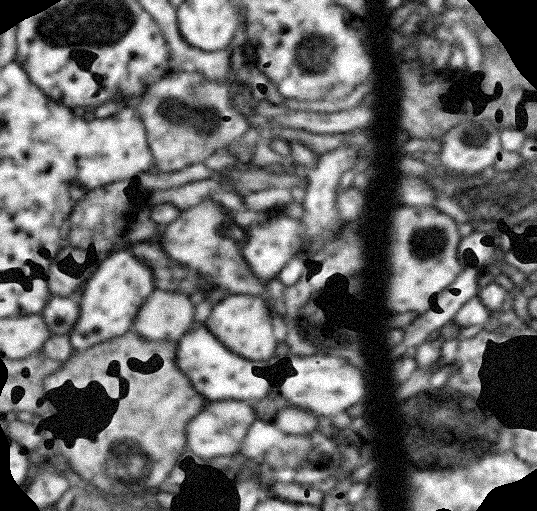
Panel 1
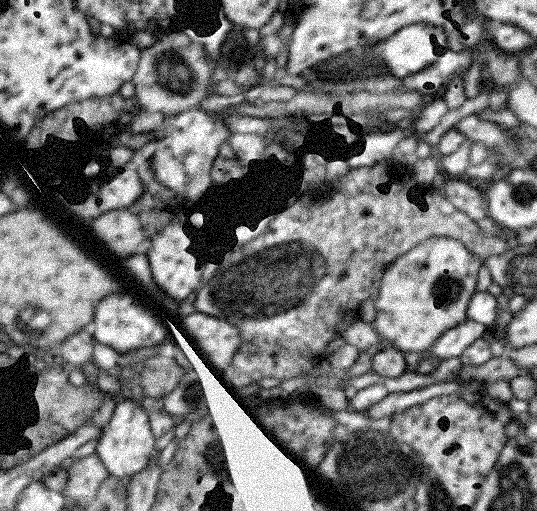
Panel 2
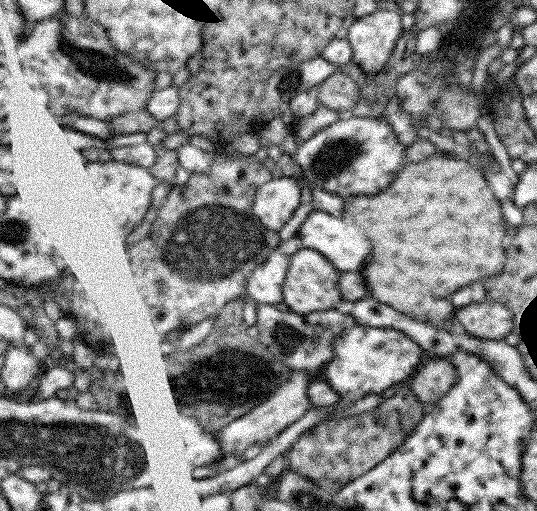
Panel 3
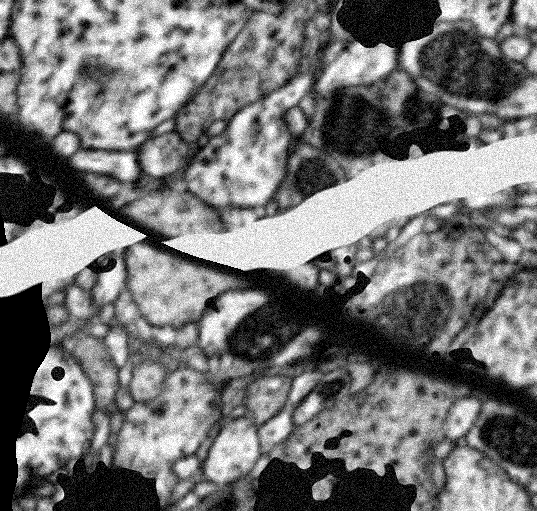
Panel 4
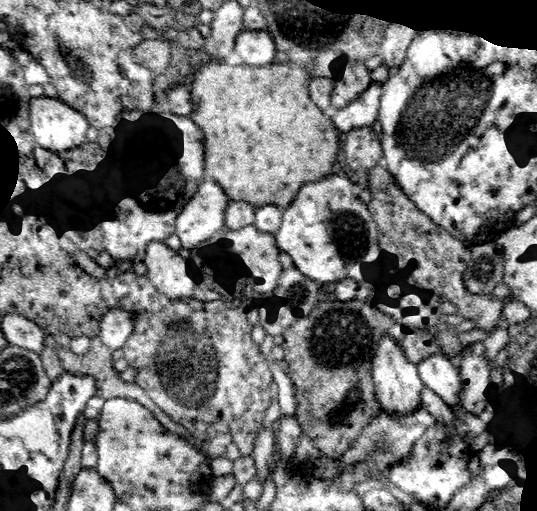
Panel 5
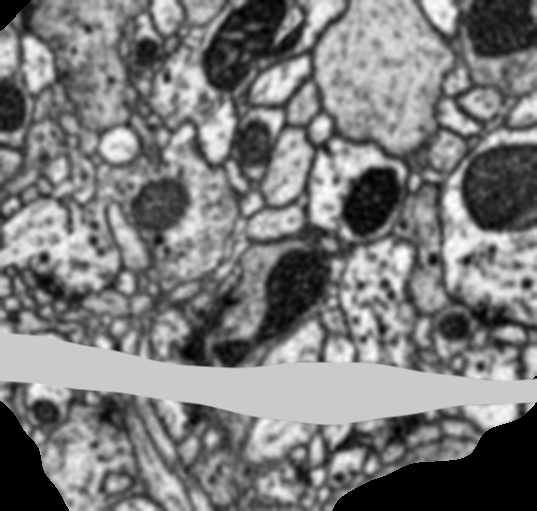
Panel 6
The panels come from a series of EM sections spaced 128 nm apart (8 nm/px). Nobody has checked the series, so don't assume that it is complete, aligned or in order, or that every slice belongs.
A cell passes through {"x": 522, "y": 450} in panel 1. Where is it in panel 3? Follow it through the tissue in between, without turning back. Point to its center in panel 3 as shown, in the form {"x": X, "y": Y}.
{"x": 64, "y": 70}

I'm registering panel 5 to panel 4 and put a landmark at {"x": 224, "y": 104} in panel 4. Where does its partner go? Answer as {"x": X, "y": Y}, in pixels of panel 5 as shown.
{"x": 388, "y": 210}

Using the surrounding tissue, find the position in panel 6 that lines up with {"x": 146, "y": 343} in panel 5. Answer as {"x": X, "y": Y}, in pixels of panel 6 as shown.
{"x": 120, "y": 178}

